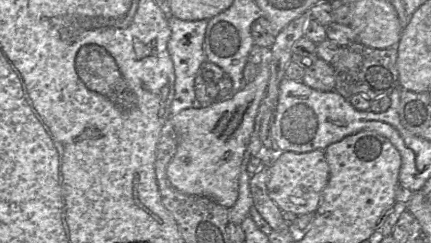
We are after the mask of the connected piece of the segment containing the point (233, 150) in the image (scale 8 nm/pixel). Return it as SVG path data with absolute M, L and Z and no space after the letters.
M262 47L262 61L254 81L223 101L185 109L172 117L179 140L166 171L172 187L183 194L210 198L227 209L234 206L239 194L242 161L269 78L270 48Z

